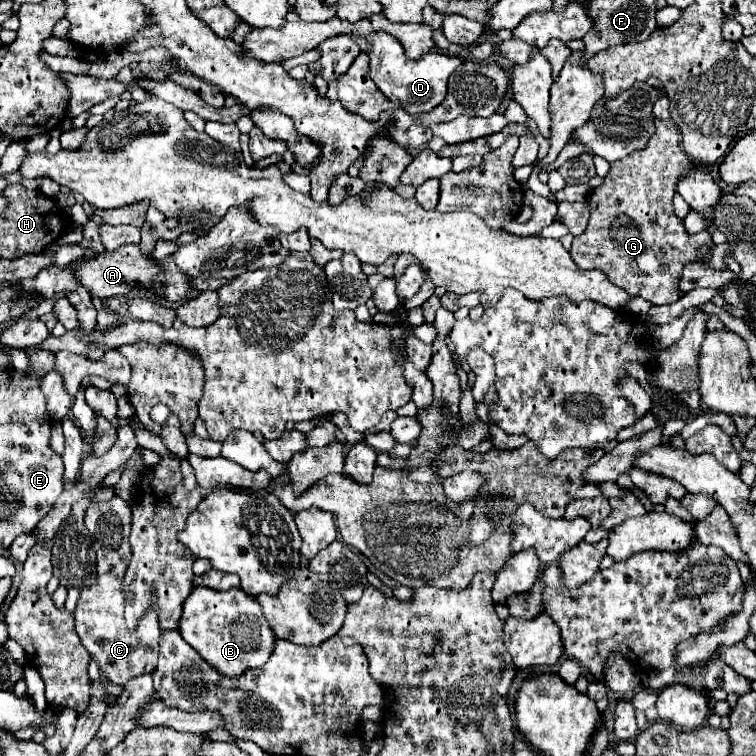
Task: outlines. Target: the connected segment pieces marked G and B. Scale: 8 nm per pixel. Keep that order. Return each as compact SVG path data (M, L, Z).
M654 120L656 132L642 150L634 150L610 164L602 186L588 200L590 222L584 234L572 242L572 260L580 270L600 268L610 282L642 296L652 304L670 304L680 298L676 290L686 264L698 260L700 246L712 246L710 234L688 234L684 222L674 214L672 196L680 174L692 168L680 142L680 130L672 120Z
M196 586L184 600L182 618L178 626L182 638L220 674L240 676L248 668L264 666L268 660L274 634L254 598L248 598L242 590L212 590L208 586Z

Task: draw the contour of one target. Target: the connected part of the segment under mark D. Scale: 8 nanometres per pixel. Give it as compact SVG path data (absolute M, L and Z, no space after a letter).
M376 32L368 36L368 40L374 46L372 52L368 54L372 80L390 102L404 106L408 114L424 114L440 106L440 102L444 102L448 94L450 74L454 74L464 62L460 56L450 56L434 50L430 54L424 54L420 60L410 60L404 54L400 42L384 32Z

